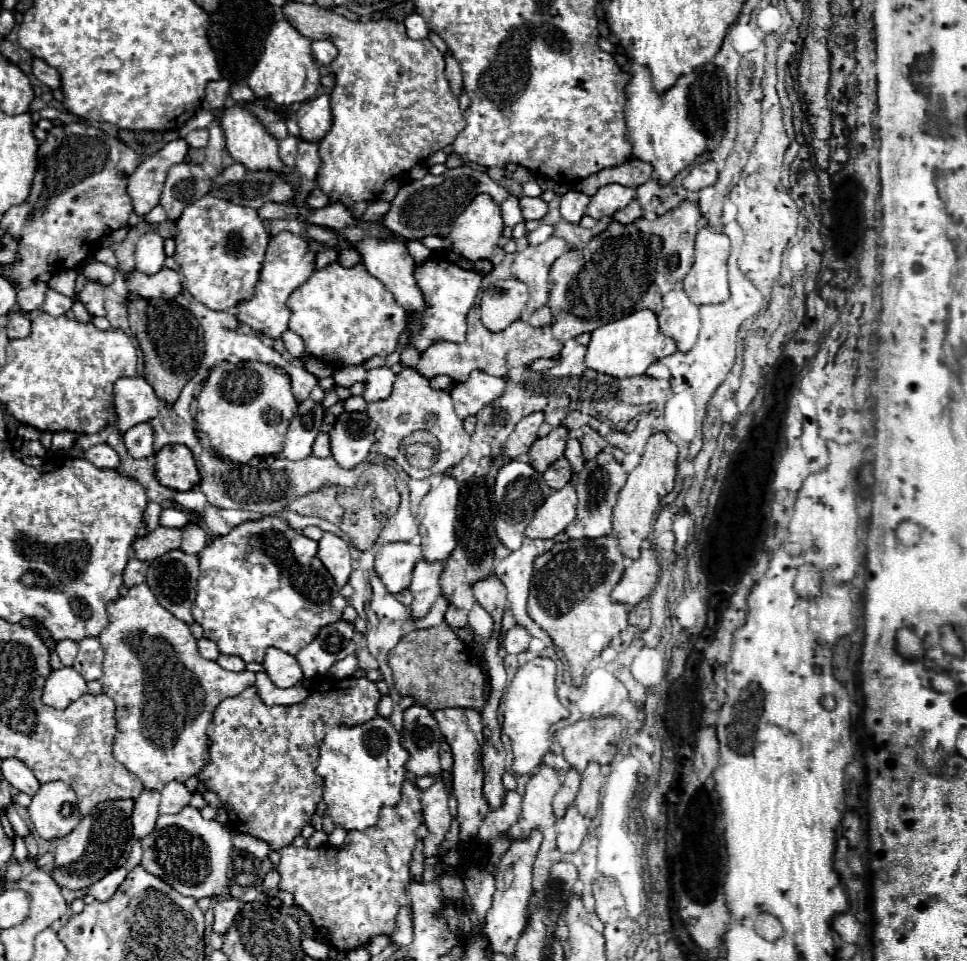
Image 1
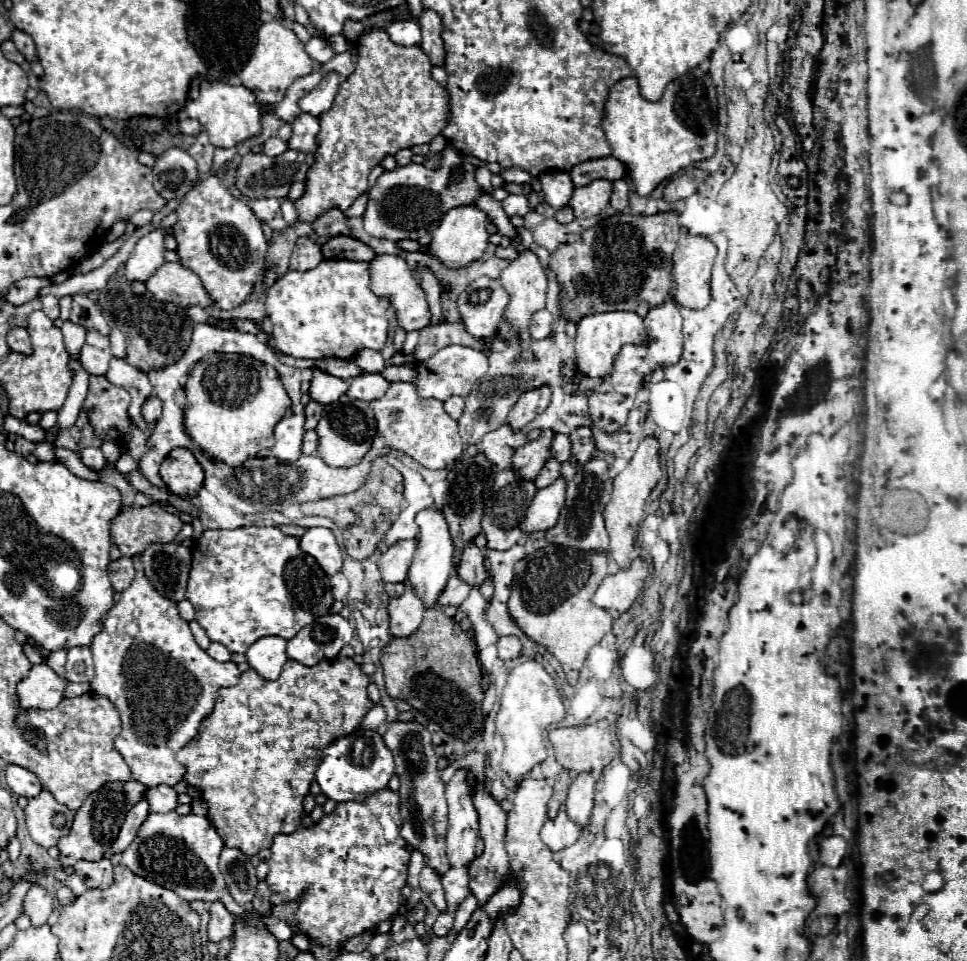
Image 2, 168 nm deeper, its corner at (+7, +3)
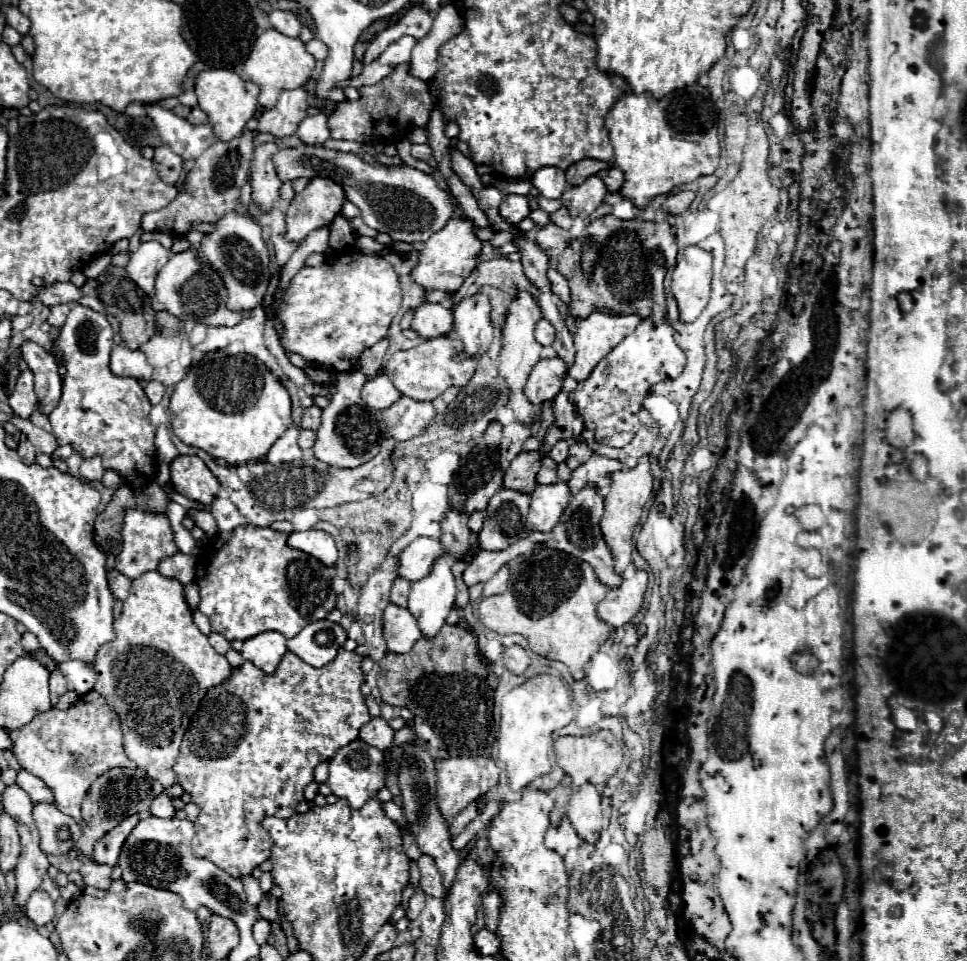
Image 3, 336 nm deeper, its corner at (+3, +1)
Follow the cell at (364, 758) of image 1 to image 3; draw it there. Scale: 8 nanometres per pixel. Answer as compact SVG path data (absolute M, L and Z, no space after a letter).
M353 740L345 748L341 748L335 758L329 760L329 778L327 786L339 798L345 798L351 808L361 808L367 800L375 798L377 792L385 786L385 756L371 744L363 740Z

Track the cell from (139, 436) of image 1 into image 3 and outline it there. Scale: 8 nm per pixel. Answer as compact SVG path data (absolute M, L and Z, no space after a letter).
M151 380L151 382L147 382L147 386L145 386L145 394L147 394L149 402L155 406L155 404L161 402L161 398L163 398L163 394L165 394L165 386L163 386L161 382L157 382L157 380Z

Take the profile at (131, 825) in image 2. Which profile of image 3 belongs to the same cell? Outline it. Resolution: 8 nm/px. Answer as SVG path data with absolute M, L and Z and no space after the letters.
M133 814L129 818L125 818L125 822L121 822L119 826L115 826L109 834L105 834L97 844L95 844L95 852L93 852L93 860L99 864L109 864L115 866L121 846L125 844L125 838L131 834L133 826L137 826L139 822L139 814Z

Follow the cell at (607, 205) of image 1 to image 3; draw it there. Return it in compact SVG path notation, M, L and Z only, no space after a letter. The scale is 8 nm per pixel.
M599 176L587 178L579 186L571 186L563 196L561 202L565 208L569 208L571 216L589 216L591 212L597 210L597 206L603 202L607 194L607 188Z

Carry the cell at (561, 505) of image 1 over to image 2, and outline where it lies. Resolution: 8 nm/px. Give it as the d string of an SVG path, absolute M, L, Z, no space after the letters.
M557 478L551 486L537 490L535 498L527 508L521 530L531 534L531 532L539 532L539 530L545 532L553 528L553 524L557 524L563 504L565 504L565 480Z

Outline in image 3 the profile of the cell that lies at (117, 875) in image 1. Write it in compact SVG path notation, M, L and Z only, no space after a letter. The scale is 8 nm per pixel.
M85 860L85 862L81 864L79 874L83 876L85 884L87 884L87 886L93 886L93 888L107 890L109 884L111 884L111 868L105 866L105 864L97 864L97 862L93 862L93 860Z

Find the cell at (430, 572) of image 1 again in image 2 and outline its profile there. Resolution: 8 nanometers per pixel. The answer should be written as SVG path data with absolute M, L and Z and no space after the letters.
M405 582L407 590L401 598L391 598L389 600L389 632L395 638L407 638L411 636L421 620L423 620L423 612L425 608L421 608L421 600L417 600L417 596L413 596L413 588L409 582Z

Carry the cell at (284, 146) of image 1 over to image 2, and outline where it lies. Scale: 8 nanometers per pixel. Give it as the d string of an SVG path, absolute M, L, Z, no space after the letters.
M277 136L269 138L265 144L263 144L263 154L281 154L287 150L287 144L283 140L279 140Z

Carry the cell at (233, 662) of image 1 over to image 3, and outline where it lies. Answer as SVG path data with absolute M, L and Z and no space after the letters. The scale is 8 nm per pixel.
M209 634L209 642L211 642L211 646L213 646L219 654L227 654L229 648L231 648L231 644L229 644L221 634Z

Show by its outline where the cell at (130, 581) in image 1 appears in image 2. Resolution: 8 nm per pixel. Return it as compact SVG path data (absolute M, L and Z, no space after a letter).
M127 556L109 564L109 578L117 592L123 592L125 588L129 588L129 584L133 582L133 576L135 576L135 564Z

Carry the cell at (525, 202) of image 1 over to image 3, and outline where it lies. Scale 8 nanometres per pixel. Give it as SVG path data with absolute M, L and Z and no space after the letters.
M509 194L503 198L501 206L499 206L499 212L501 216L511 222L511 224L519 224L523 218L529 216L529 204L527 204L527 198L525 196L515 196L515 194Z

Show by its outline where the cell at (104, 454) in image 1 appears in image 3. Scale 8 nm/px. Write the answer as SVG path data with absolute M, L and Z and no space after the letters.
M87 458L83 464L81 464L81 476L89 482L93 480L101 480L103 478L103 464L101 464L101 458Z

